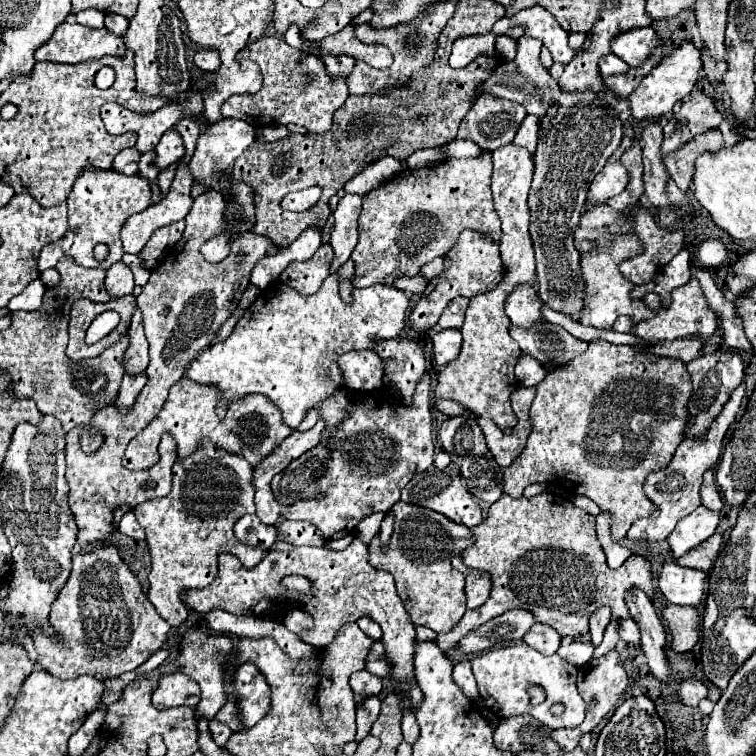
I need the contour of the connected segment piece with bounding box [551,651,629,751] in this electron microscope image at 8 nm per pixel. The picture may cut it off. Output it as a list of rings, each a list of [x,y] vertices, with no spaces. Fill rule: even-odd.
[[[609,651],[607,655],[603,655],[599,659],[591,659],[585,667],[579,669],[577,685],[579,685],[579,693],[581,693],[583,701],[589,705],[589,709],[587,709],[585,721],[579,727],[575,727],[575,729],[557,729],[557,731],[551,733],[551,737],[561,745],[563,751],[571,751],[573,747],[577,747],[581,735],[593,731],[601,723],[601,719],[605,719],[609,713],[615,711],[617,703],[621,701],[621,697],[623,697],[623,693],[625,693],[625,689],[629,685],[629,677],[627,677],[621,661],[619,661],[617,651]]]

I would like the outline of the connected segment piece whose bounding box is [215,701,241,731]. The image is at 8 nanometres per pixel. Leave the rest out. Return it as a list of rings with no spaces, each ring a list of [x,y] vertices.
[[[227,701],[221,711],[215,715],[217,721],[221,723],[227,723],[233,731],[241,731],[241,725],[239,725],[239,717],[237,717],[237,705],[233,701]]]

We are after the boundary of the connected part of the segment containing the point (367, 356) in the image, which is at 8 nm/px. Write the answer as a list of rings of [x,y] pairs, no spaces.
[[[349,351],[339,357],[339,371],[347,389],[373,389],[383,385],[385,363],[373,351]]]

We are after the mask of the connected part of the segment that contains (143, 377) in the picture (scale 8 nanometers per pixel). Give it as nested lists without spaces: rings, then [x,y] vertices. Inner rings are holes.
[[[125,373],[123,377],[123,383],[121,383],[121,389],[119,389],[119,395],[117,395],[117,405],[121,407],[129,407],[131,401],[137,399],[137,395],[141,393],[141,389],[145,387],[147,383],[147,373],[139,373],[139,375],[131,375],[131,373]]]

